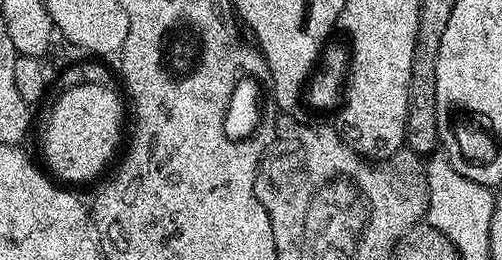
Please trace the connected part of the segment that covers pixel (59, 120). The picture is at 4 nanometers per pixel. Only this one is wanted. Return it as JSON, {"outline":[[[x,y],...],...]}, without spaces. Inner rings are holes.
{"outline":[[[98,84],[69,86],[53,104],[44,126],[44,158],[48,161],[47,169],[61,183],[88,182],[107,168],[112,157],[117,157],[116,145],[120,142],[124,118],[126,126],[126,106],[114,91],[112,86]]]}

